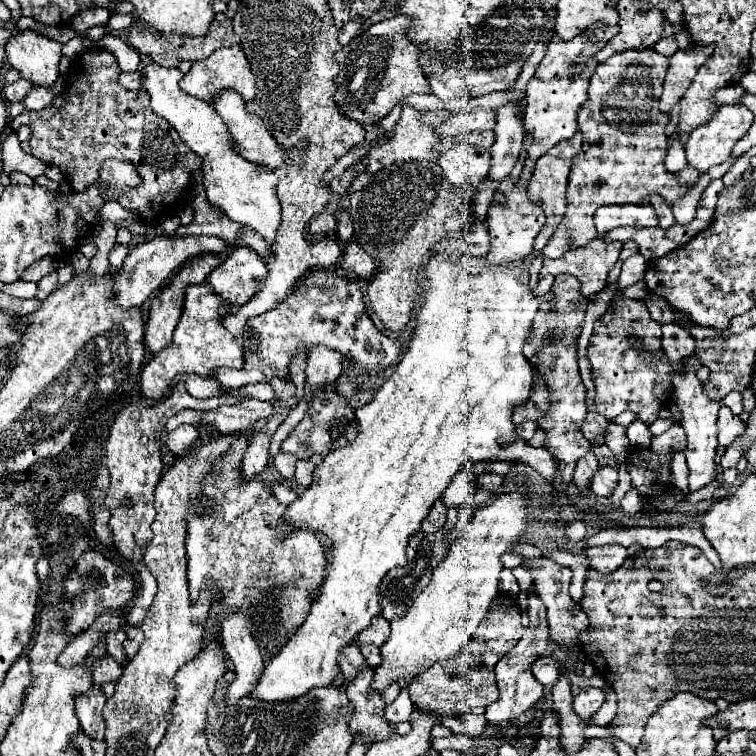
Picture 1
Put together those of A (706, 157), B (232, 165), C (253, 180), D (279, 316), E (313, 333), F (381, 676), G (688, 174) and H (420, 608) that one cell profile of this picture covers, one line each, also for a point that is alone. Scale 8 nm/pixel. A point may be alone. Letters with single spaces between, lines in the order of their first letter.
A
B C
D E
F H
G

